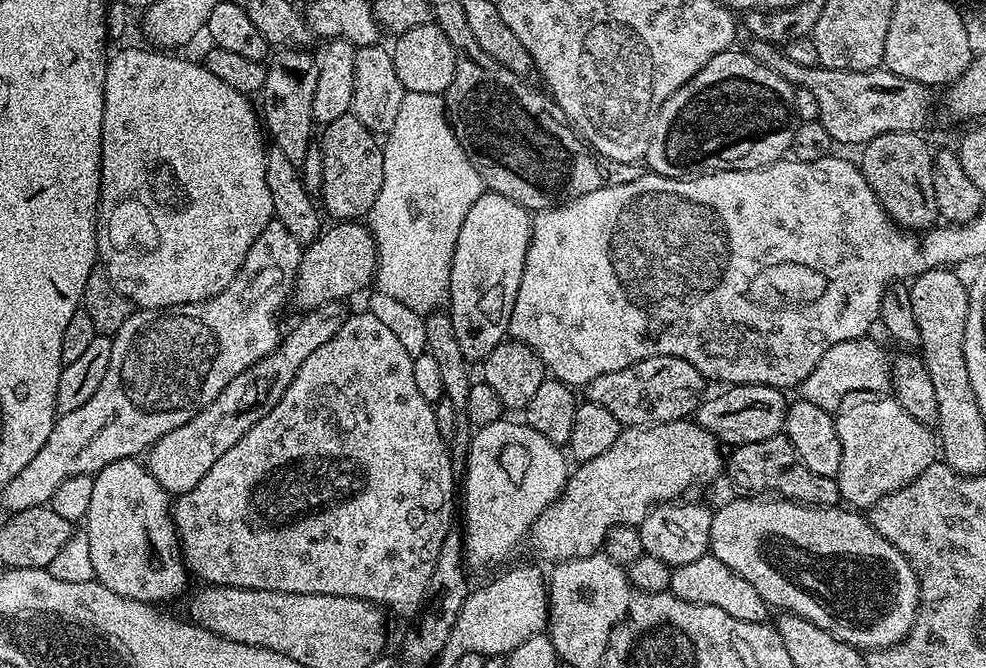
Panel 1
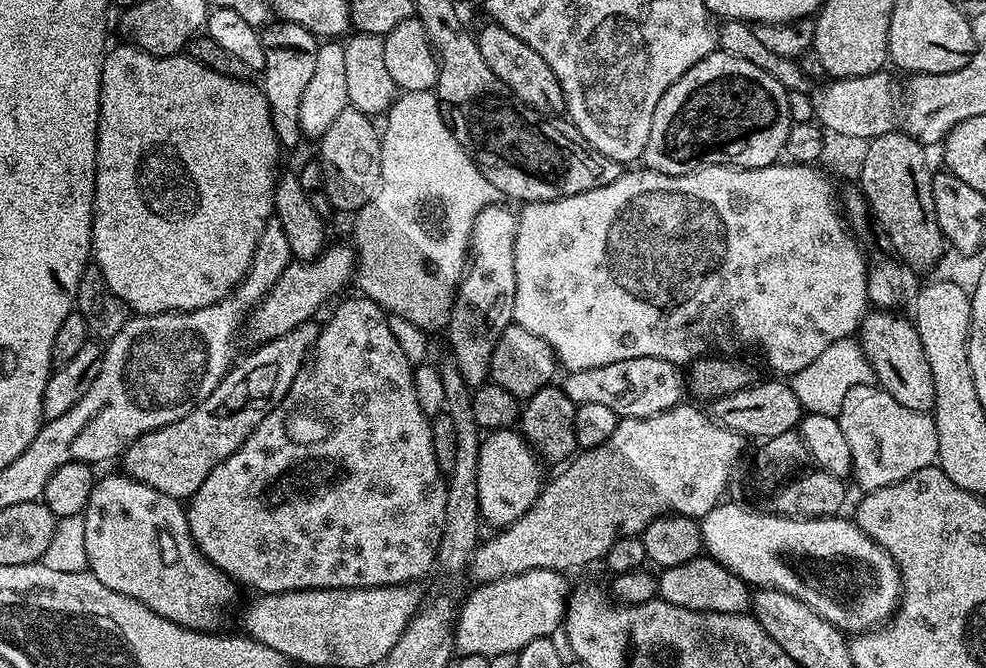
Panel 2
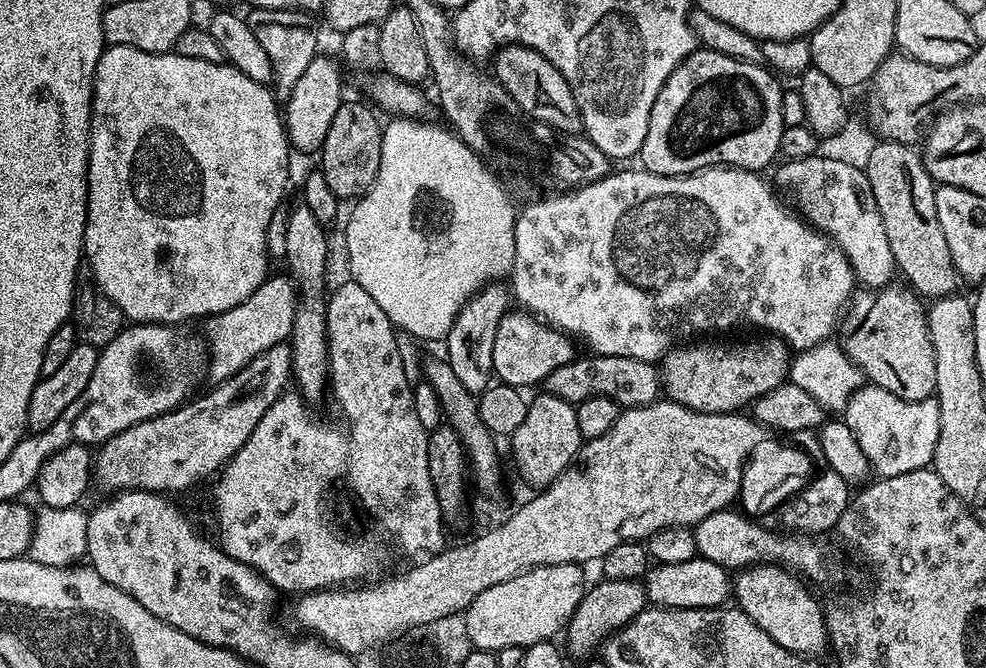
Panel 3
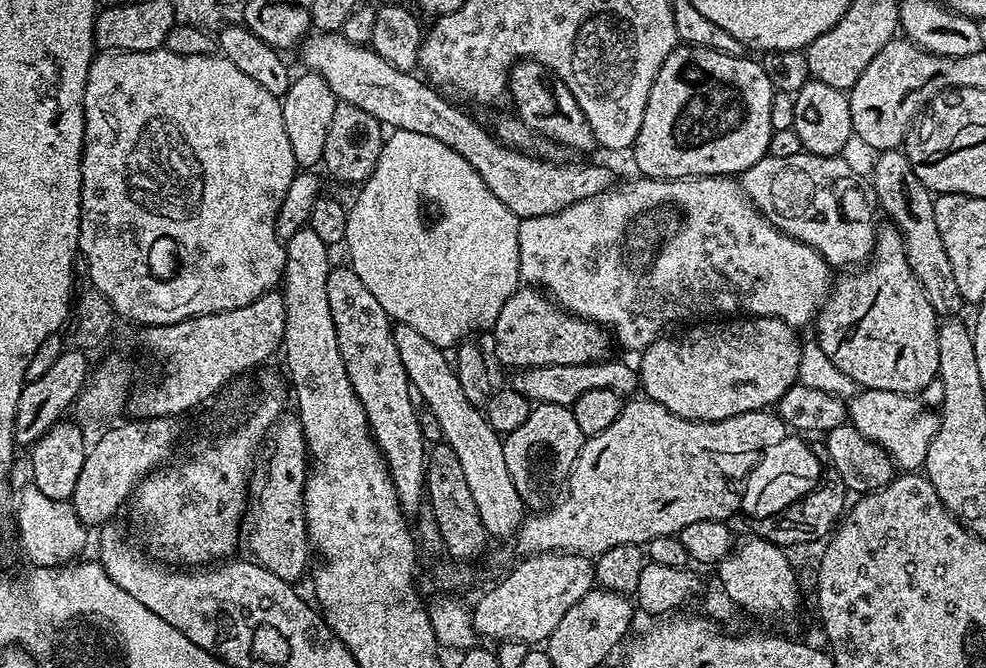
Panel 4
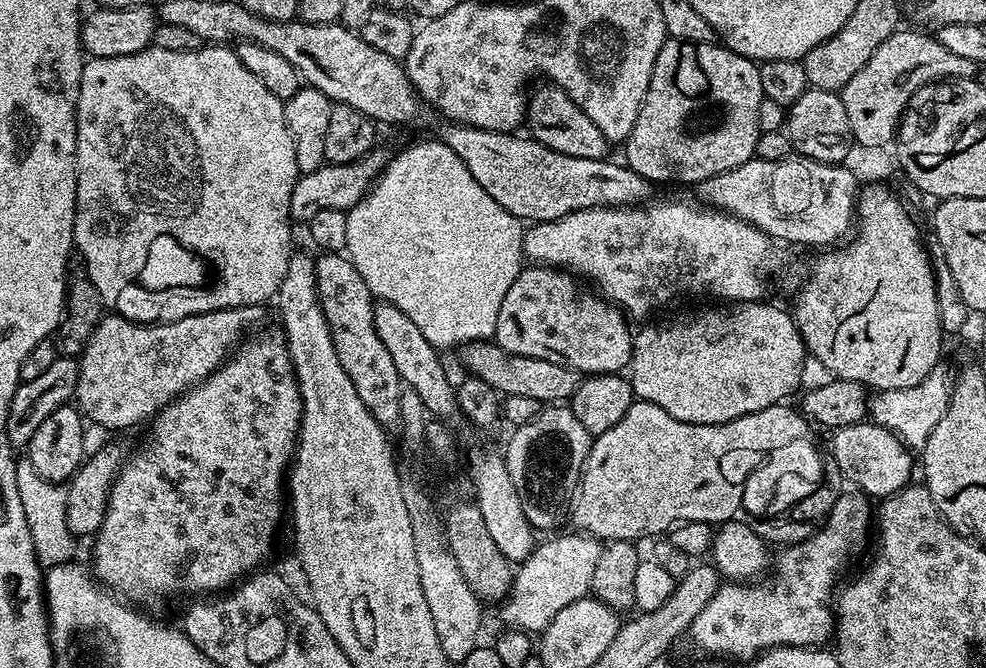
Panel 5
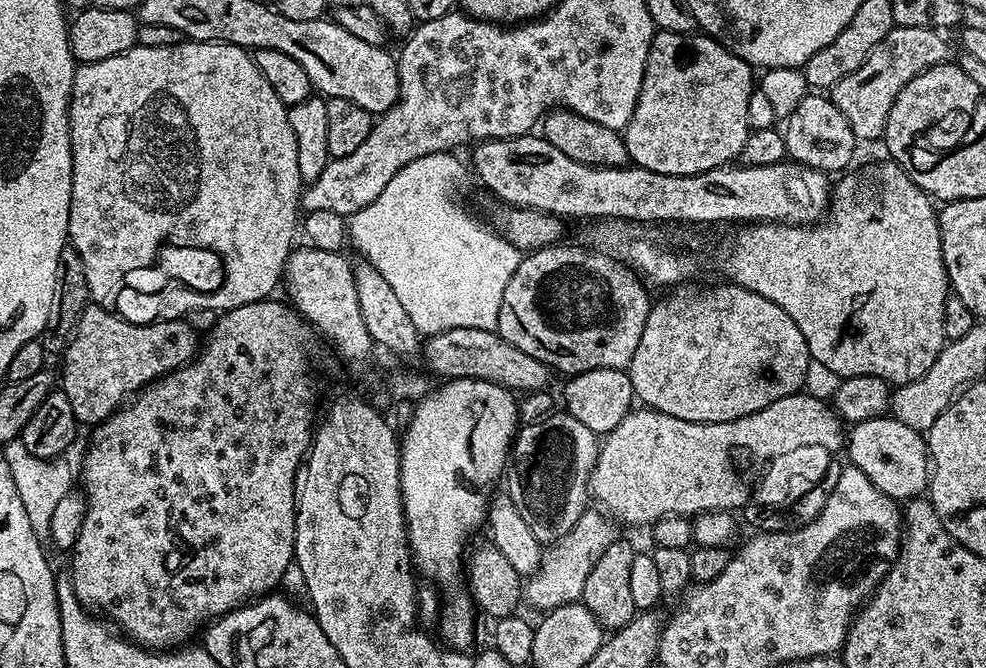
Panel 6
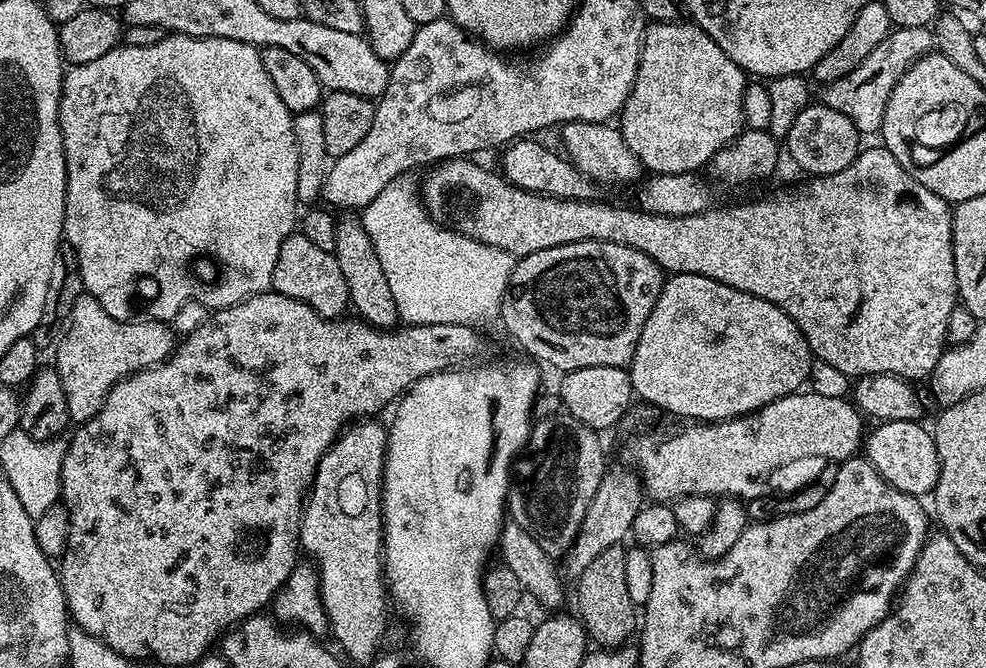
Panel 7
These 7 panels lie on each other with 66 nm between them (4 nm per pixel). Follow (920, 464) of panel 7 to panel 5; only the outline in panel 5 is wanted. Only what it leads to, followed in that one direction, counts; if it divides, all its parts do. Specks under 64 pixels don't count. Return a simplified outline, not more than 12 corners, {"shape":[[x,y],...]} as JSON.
{"shape":[[871,422],[831,433],[830,458],[869,498],[913,479],[913,453]]}

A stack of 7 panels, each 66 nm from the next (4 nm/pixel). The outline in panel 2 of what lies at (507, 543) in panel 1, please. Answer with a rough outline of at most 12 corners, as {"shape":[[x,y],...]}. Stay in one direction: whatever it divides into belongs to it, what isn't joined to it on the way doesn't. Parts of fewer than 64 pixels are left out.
{"shape":[[519,431],[480,441],[478,506],[507,528],[540,497],[541,457]]}

